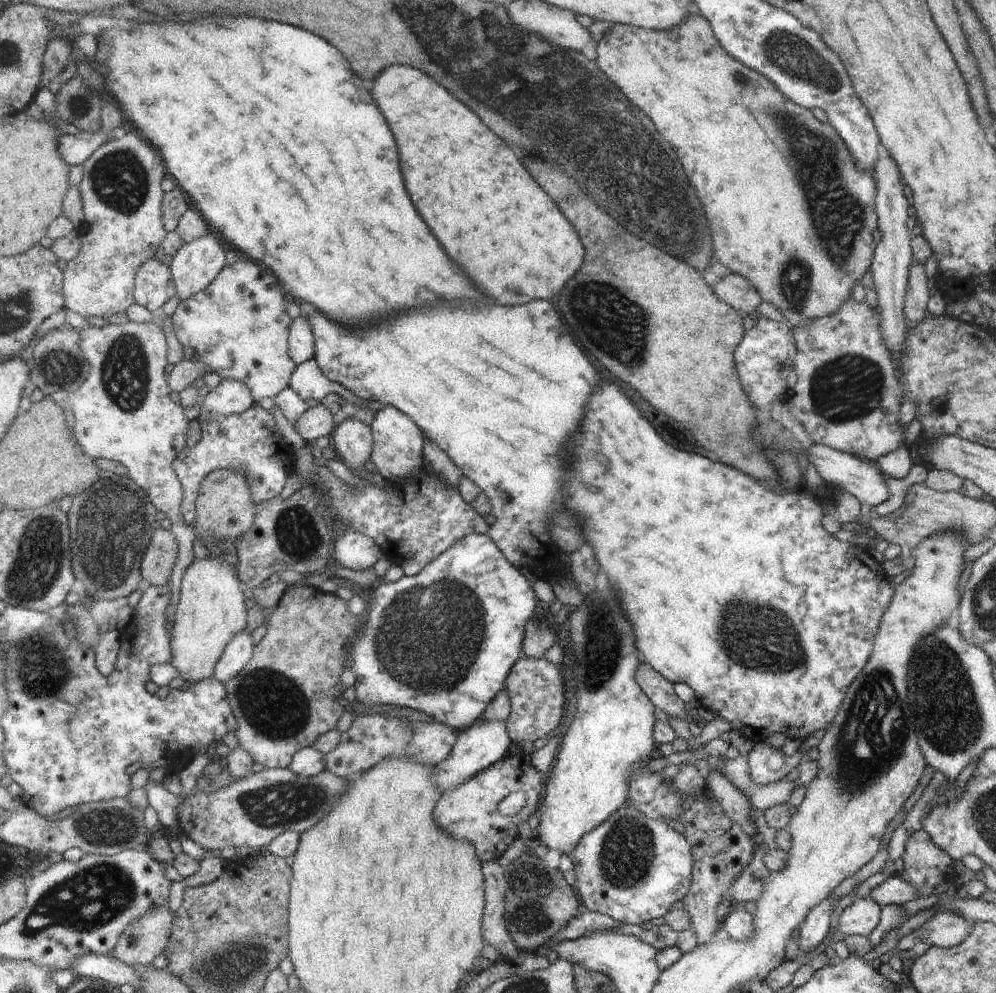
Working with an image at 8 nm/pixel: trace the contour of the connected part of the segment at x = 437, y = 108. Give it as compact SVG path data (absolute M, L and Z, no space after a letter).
M392 66L378 78L372 92L400 140L404 176L408 176L408 188L420 214L432 224L432 230L440 236L452 260L472 276L474 284L480 284L484 294L510 306L530 304L530 300L536 298L550 300L560 296L584 266L586 246L574 224L534 180L516 150L490 130L474 110L422 70Z

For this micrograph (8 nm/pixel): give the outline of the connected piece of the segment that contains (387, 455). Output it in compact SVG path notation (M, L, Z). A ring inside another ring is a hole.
M388 405L384 410L377 411L373 424L375 444L372 461L376 464L378 472L388 481L396 484L416 479L425 466L424 446L427 435L413 420L398 407Z

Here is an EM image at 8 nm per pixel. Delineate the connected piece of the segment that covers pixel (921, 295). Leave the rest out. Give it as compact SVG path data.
M912 261L909 268L906 298L904 298L904 316L909 325L915 325L920 320L924 320L924 316L929 313L927 304L930 297L924 264Z

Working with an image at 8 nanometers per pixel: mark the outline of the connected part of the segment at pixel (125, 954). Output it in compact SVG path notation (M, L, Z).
M170 906L154 908L124 932L114 956L137 969L152 966L170 948L176 913Z

